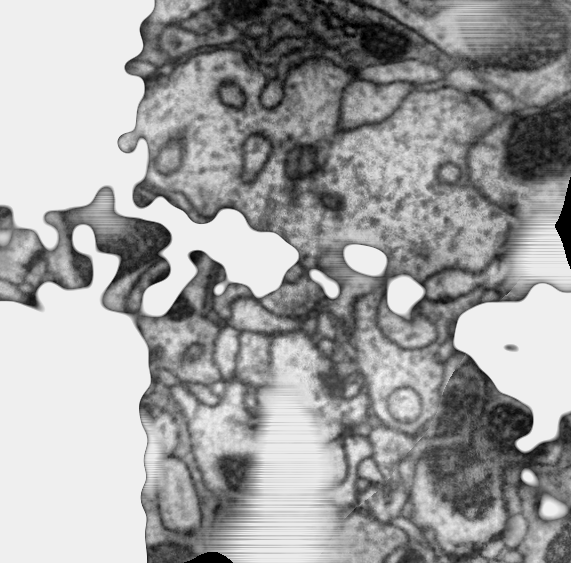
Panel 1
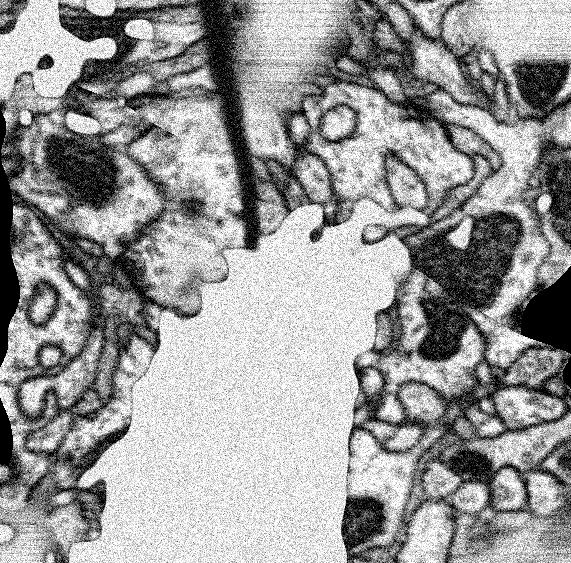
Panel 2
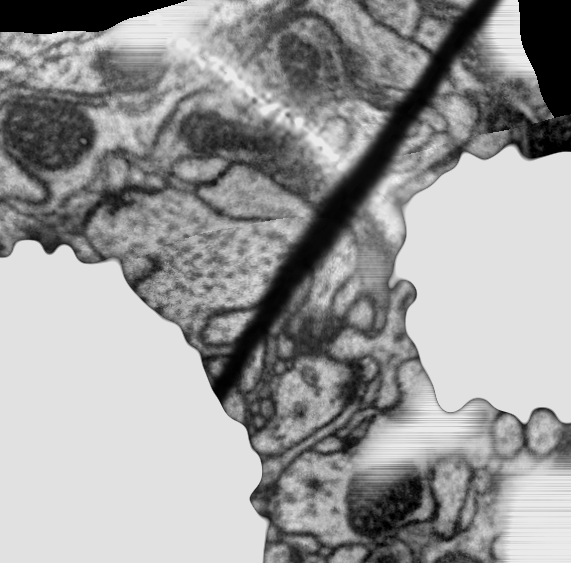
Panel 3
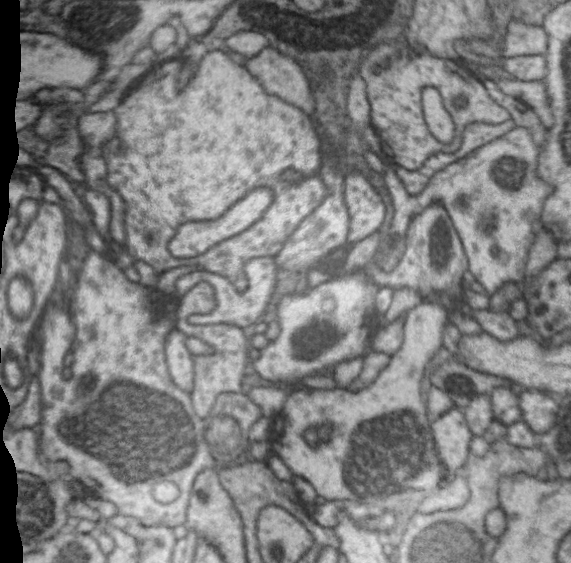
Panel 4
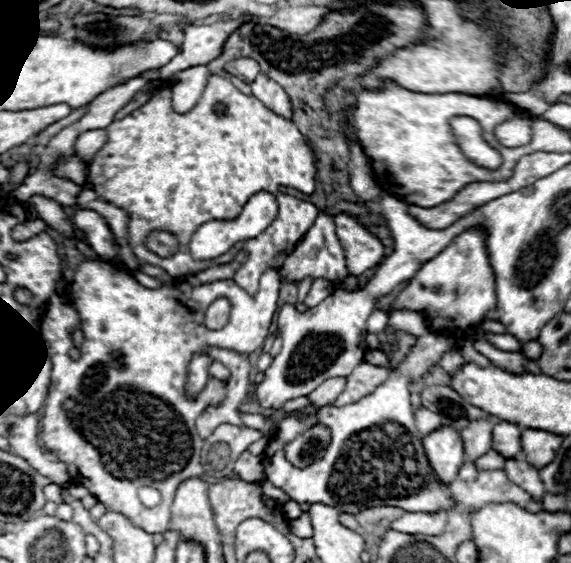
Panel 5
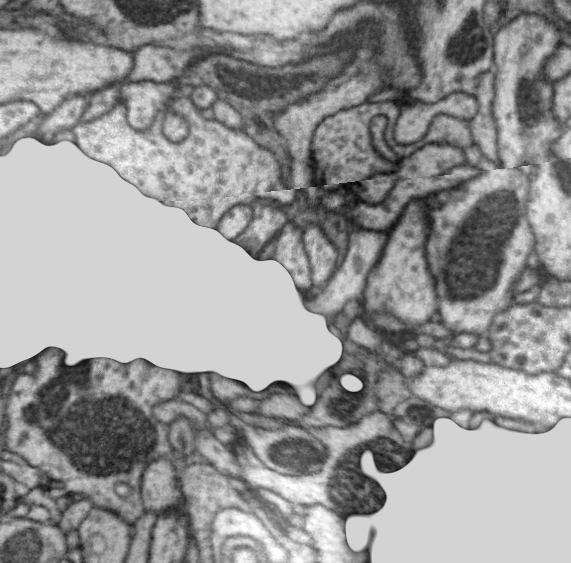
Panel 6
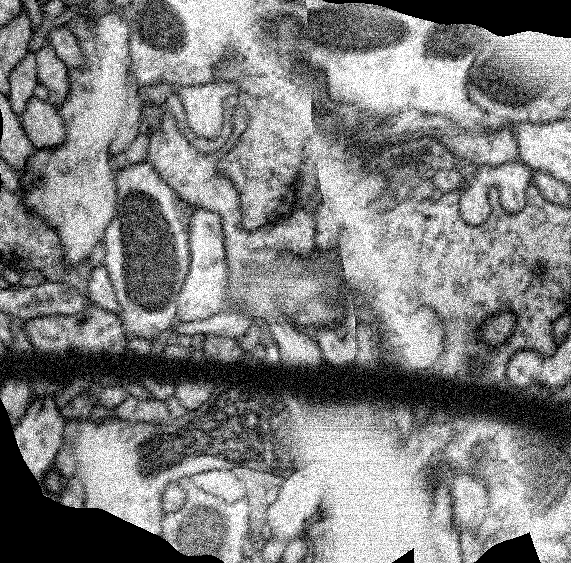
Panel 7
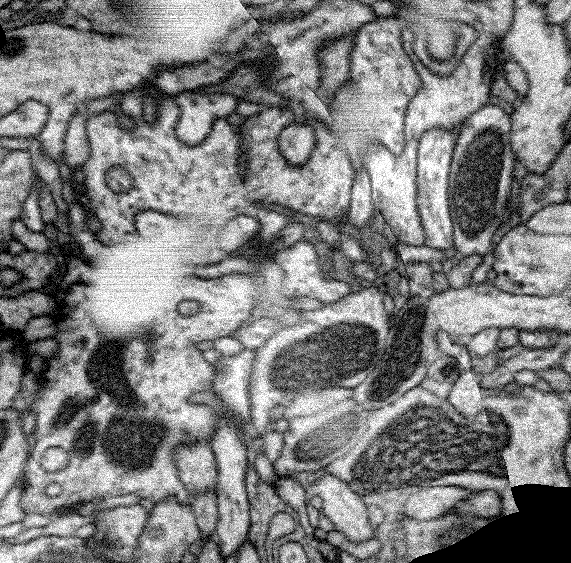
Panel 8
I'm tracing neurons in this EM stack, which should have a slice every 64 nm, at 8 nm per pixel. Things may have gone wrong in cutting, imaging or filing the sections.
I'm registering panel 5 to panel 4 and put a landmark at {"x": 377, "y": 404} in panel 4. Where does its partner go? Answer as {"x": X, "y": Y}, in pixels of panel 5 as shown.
{"x": 366, "y": 416}

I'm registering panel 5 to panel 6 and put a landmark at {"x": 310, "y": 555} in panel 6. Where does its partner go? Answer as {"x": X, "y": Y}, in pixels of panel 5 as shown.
{"x": 311, "y": 550}

